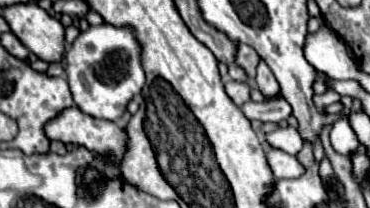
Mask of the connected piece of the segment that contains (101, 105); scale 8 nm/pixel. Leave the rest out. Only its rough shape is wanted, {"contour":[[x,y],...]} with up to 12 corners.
{"contour":[[128,25],[88,27],[66,51],[74,103],[120,119],[144,87]]}

